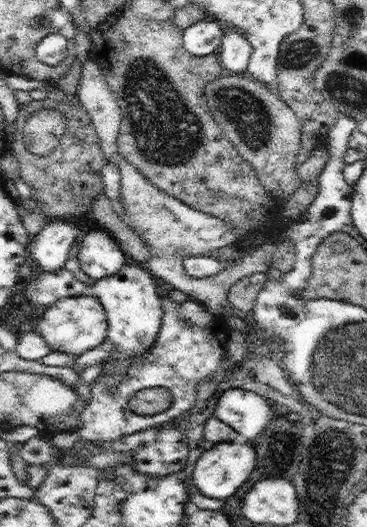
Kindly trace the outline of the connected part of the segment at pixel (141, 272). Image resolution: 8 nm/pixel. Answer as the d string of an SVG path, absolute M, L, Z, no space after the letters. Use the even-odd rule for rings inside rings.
M128 259L113 276L94 281L86 294L97 298L105 309L108 322L106 338L115 344L116 352L124 358L142 356L157 340L162 325L164 299L155 289L156 280L144 265Z

